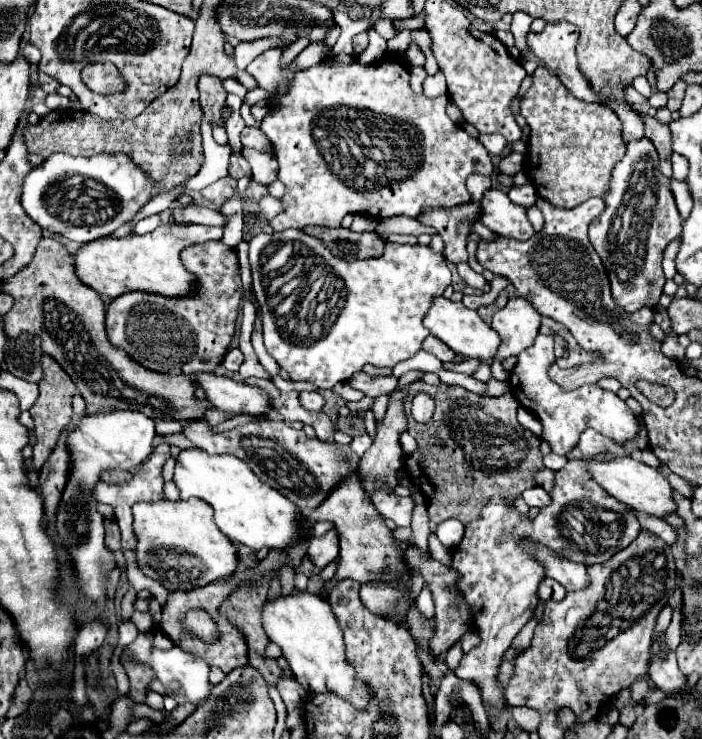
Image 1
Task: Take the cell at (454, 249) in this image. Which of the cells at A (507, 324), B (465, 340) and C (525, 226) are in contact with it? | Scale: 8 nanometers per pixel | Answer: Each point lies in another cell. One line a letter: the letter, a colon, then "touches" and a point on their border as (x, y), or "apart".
A: apart
B: apart
C: touches (479, 211)

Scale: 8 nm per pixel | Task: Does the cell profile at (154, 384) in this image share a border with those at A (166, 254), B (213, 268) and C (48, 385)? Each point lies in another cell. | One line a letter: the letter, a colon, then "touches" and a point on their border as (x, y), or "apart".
A: touches (80, 279)
B: touches (132, 358)
C: touches (62, 369)

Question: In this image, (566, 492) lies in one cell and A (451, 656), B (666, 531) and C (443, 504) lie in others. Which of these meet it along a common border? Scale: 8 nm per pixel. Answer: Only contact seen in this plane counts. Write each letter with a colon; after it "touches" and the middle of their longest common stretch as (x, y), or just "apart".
A: touches (459, 662)
B: touches (637, 519)
C: touches (486, 503)

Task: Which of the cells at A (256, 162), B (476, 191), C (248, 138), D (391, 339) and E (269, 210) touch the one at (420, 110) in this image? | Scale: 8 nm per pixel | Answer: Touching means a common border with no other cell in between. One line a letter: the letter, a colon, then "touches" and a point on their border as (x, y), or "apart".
A: touches (277, 164)
B: touches (466, 180)
C: touches (264, 134)
D: touches (289, 228)
E: touches (279, 211)

